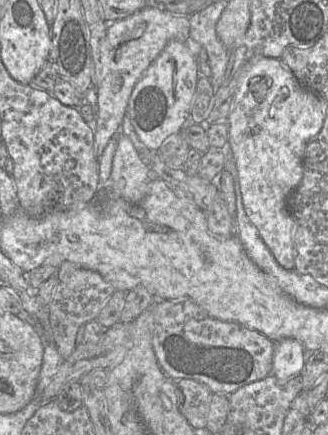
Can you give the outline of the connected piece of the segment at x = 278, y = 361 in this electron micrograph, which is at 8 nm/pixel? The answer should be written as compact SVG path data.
M287 338L275 342L271 374L279 381L286 381L300 374L305 362L306 351L298 340Z

